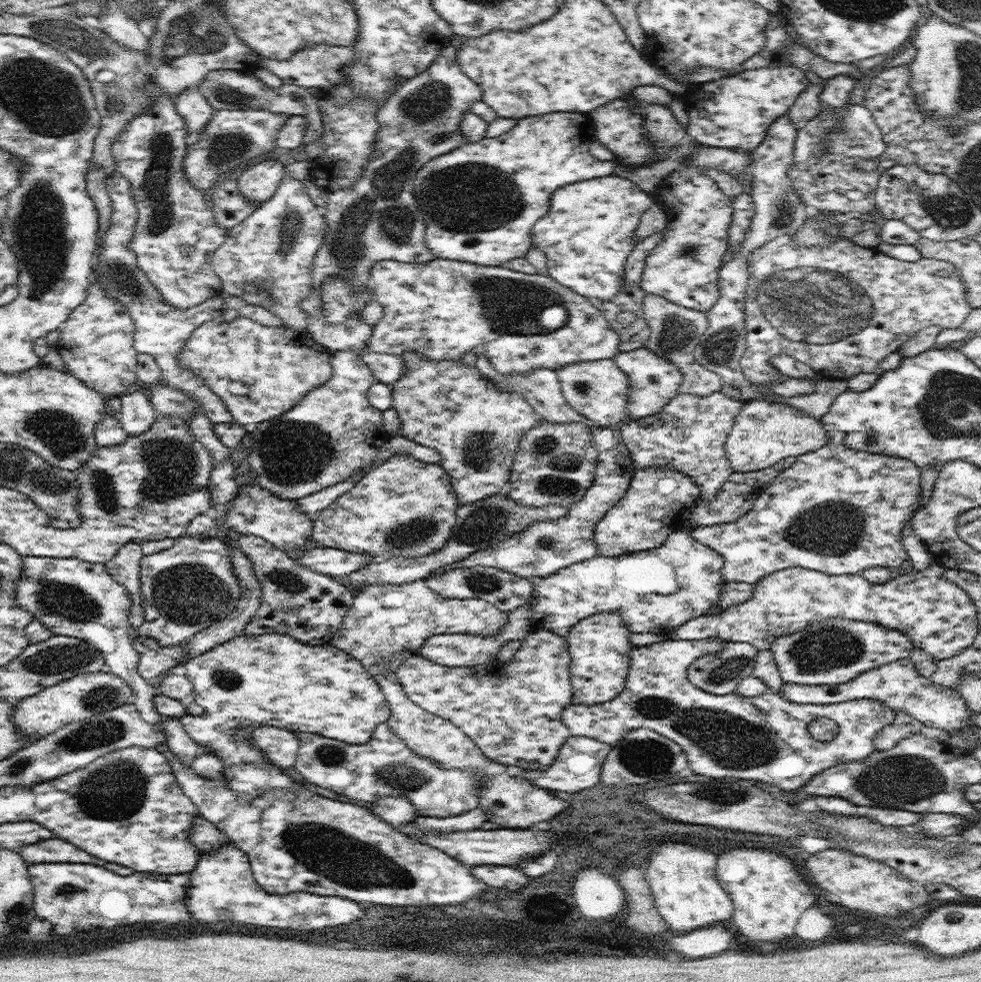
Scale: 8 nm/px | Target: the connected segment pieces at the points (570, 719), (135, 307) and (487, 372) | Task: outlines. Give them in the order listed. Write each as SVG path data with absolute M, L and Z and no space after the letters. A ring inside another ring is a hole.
M666 637L661 642L632 647L630 666L627 670L625 687L612 700L587 705L570 703L563 712L562 721L573 736L589 737L599 742L617 746L629 732L640 728L656 731L671 739L687 754L689 768L694 773L724 780L740 779L766 782L786 791L802 789L825 768L837 764L865 759L875 751L874 738L895 720L895 712L876 699L849 700L836 704L798 704L783 697L780 692L768 691L760 696L745 697L736 693L717 695L694 686L687 679L688 667L701 656L720 652L725 640L708 637L702 640L678 640ZM816 718L830 718L838 725L836 738L830 743L814 739L808 725Z
M114 172L108 176L105 183L111 198L111 217L110 226L106 229L106 236L102 240L102 252L94 261L94 268L98 273L98 284L110 299L114 299L126 307L126 311L135 324L133 345L136 352L146 353L155 358L155 362L164 374L165 382L195 398L195 401L201 406L201 411L214 424L234 423L233 416L223 400L214 394L198 375L180 367L177 361L177 354L190 338L192 331L213 318L222 317L226 310L226 301L220 294L198 306L186 308L186 310L176 310L174 306L166 304L166 300L162 300L156 285L151 283L151 280L146 278L146 274L138 268L136 254L130 250L130 241L132 241L139 217L130 181L125 176Z
M478 355L476 360L476 368L480 372L480 376L484 376L486 380L492 381L501 391L519 392L532 406L534 412L538 414L541 419L547 422L560 422L568 424L569 422L584 422L592 425L590 421L586 420L584 415L576 412L563 395L560 380L557 372L550 370L550 368L538 368L526 376L502 376L494 370L492 362L486 355Z

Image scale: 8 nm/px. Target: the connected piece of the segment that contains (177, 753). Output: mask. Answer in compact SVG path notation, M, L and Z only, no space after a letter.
M163 717L161 723L168 749L175 757L179 758L183 765L190 767L195 756L200 753L200 746L196 745L196 742L186 733L181 720Z

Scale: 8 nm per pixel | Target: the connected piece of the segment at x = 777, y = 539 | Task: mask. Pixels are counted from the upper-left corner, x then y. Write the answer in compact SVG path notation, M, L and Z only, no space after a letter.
M827 431L829 439L826 444L817 448L813 453L807 452L797 456L792 466L786 467L770 484L762 491L763 495L758 496L755 500L754 507L746 515L741 516L734 522L713 524L710 526L702 525L684 525L684 528L690 533L690 536L698 542L705 544L721 554L724 559L723 577L725 582L747 582L755 585L760 579L773 572L790 568L802 567L805 569L815 570L826 573L827 575L858 575L870 567L890 567L893 570L899 567L904 560L909 558L902 542L902 529L905 524L910 522L914 514L920 510L921 502L921 469L911 460L903 459L896 456L886 456L882 454L872 454L868 451L852 450L844 445L845 434L842 431Z

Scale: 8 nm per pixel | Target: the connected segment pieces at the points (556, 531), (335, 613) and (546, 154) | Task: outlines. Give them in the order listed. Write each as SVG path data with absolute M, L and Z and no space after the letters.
M592 425L592 442L599 452L597 467L590 488L577 503L569 507L568 514L558 520L540 521L531 524L520 534L515 534L498 544L475 552L472 556L443 566L432 575L441 575L453 568L484 565L516 573L522 578L535 580L546 578L563 568L597 555L595 526L606 516L629 489L635 466L630 451L626 448L619 428Z
M250 534L237 536L237 545L252 561L254 574L262 589L261 605L246 624L244 635L265 635L270 633L291 634L295 639L309 645L327 645L338 634L344 617L348 614L354 598L354 589L341 584L335 577L314 572L301 565L295 556L280 550L267 540Z
M551 112L542 116L525 116L524 118L520 118L510 129L510 132L506 132L506 134L494 138L486 137L474 144L465 142L463 145L452 150L452 152L447 152L442 156L437 156L429 160L422 168L418 169L414 177L414 194L418 199L419 209L426 223L424 240L426 246L428 246L428 250L434 254L436 259L458 260L460 262L480 264L484 267L502 267L506 262L512 262L512 260L522 258L522 256L526 257L528 250L534 246L532 239L530 239L532 227L536 224L537 220L540 220L548 212L549 198L555 190L581 180L590 180L613 174L613 170L616 168L618 162L615 159L598 160L590 152L590 145L595 140L595 129L589 114L580 112Z

